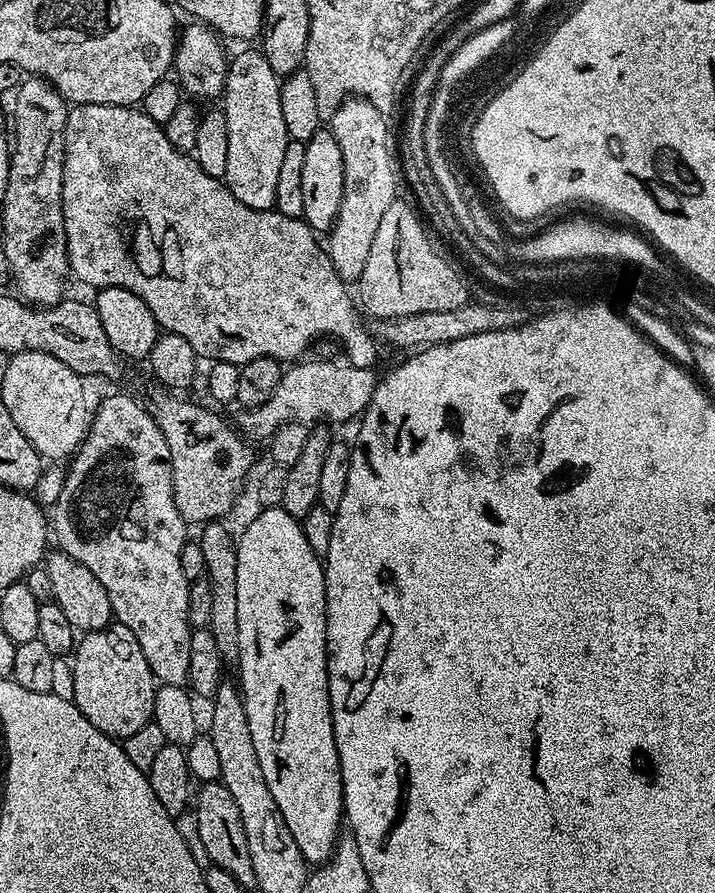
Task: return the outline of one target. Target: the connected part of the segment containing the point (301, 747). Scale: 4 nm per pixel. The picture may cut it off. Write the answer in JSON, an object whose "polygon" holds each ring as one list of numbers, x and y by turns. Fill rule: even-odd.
{"polygon":[[265,508,257,511,257,516,244,528,244,533,236,540,236,557,238,558,238,646,240,647,240,680,238,687,244,698,246,718,250,722,250,738,254,738,254,751,258,753,258,763,262,766,262,774,266,777,266,786,270,786,270,795,278,802,278,810,282,810,282,818,286,818,286,826,290,826,290,834,294,834,294,842,298,842,298,850,302,850,304,859,309,865,327,864,336,850,336,842,341,835,342,817,344,815,344,791,342,790,342,774,338,762,338,746,334,742,334,726,332,725,332,707,328,693,328,643,326,642,326,590,324,589,324,566,321,557,306,542,304,525,295,516,291,516,285,508]]}

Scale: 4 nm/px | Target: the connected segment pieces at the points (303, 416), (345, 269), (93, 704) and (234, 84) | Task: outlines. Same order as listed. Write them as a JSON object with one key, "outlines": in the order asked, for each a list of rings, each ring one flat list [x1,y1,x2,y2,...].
{"outlines":[[[301,359,283,369,281,381,278,382,277,388,269,393,269,400,264,405,238,411,240,413,237,414,236,420,234,419,234,424,245,437,253,441,267,441,276,435,279,428,291,423,312,426,317,422,329,420,324,422,329,425,344,424,347,420,355,421,368,407,378,379,375,367,363,368,347,362,339,364,336,360,308,359]],[[349,98,338,106,330,121,330,131,338,142,338,150,342,150,344,197,336,221,327,233,326,251,334,262,334,270,338,270,346,282,359,281,362,266,366,266,366,258,370,255,370,245,374,243,378,222,382,222,382,214,386,214,397,200,396,187,402,184,398,175,401,171,398,140,395,135,392,137,388,119,370,101]],[[112,622,107,628,85,632,76,641,72,660,72,693,70,699,76,709,102,734,123,742,130,734,152,723,154,698,158,681,138,646,138,638,128,627]],[[263,51,240,52,227,61,222,91,222,99,224,98,222,117,225,120,227,133,227,161,223,181,234,194,234,198,238,198,238,202,254,210,266,210,275,205,278,173,289,141,286,122,282,119,281,83,281,77,277,76,274,70,270,70,270,62,266,62]]]}

